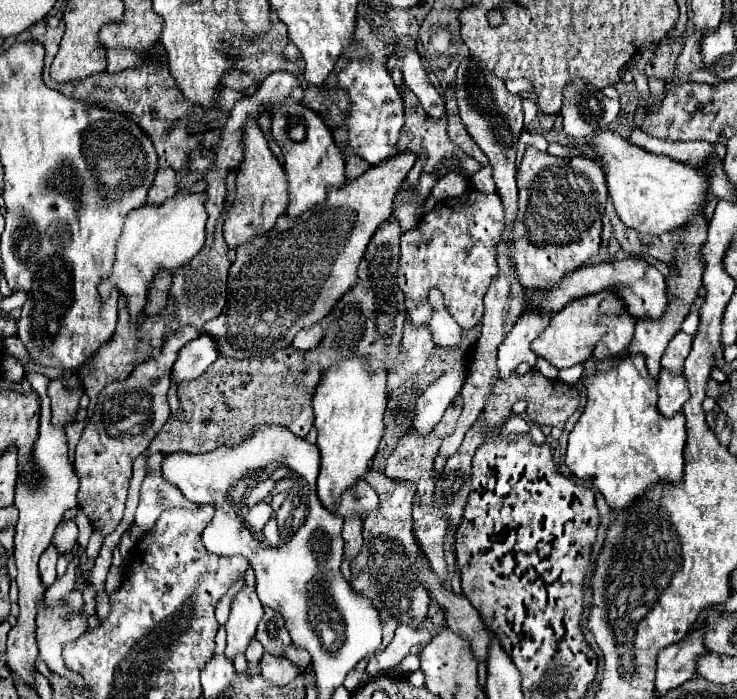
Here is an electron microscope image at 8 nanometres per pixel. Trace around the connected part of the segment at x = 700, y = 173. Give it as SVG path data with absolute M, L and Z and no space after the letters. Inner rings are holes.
M608 129L598 131L592 137L592 145L596 147L596 153L602 159L608 191L614 201L616 213L622 217L626 227L636 229L638 233L662 235L676 227L684 227L690 215L694 215L708 197L710 165L692 167L688 163L674 161L664 155L648 153L640 147L630 145L620 135ZM632 155L634 163L630 163Z

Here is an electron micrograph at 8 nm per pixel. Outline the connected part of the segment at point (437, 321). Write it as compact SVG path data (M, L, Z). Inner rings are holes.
M430 289L430 303L434 307L434 315L432 315L428 327L434 337L434 343L440 347L460 347L464 331L442 305L442 295L438 289Z

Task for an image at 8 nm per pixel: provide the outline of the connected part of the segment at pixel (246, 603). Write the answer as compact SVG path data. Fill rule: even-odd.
M242 589L232 603L232 613L230 619L226 621L226 631L228 631L228 645L224 655L234 661L236 655L242 655L250 641L256 635L256 627L262 619L262 603L256 595L256 591Z

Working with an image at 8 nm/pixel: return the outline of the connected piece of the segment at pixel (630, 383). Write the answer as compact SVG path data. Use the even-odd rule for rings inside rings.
M626 355L616 359L606 373L596 371L590 379L584 379L584 385L588 389L588 401L576 427L568 435L568 449L564 455L564 463L572 475L596 487L604 495L606 503L620 513L626 513L628 507L638 497L642 497L652 485L682 481L682 469L684 469L682 451L686 445L684 415L678 413L676 417L666 419L658 413L656 381L648 375L646 363L640 355L638 357Z

